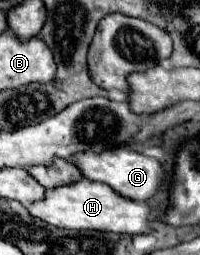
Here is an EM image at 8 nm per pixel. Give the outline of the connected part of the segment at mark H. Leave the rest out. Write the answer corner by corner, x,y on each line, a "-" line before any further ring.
77,180
67,186
59,186
45,192
43,200
37,200
27,206
29,214
51,224
57,228
69,228
69,230
99,230
99,232
113,232
113,234
145,234
149,230
147,226
147,204
137,204
127,198
119,198
109,186
103,186
101,182
87,182

